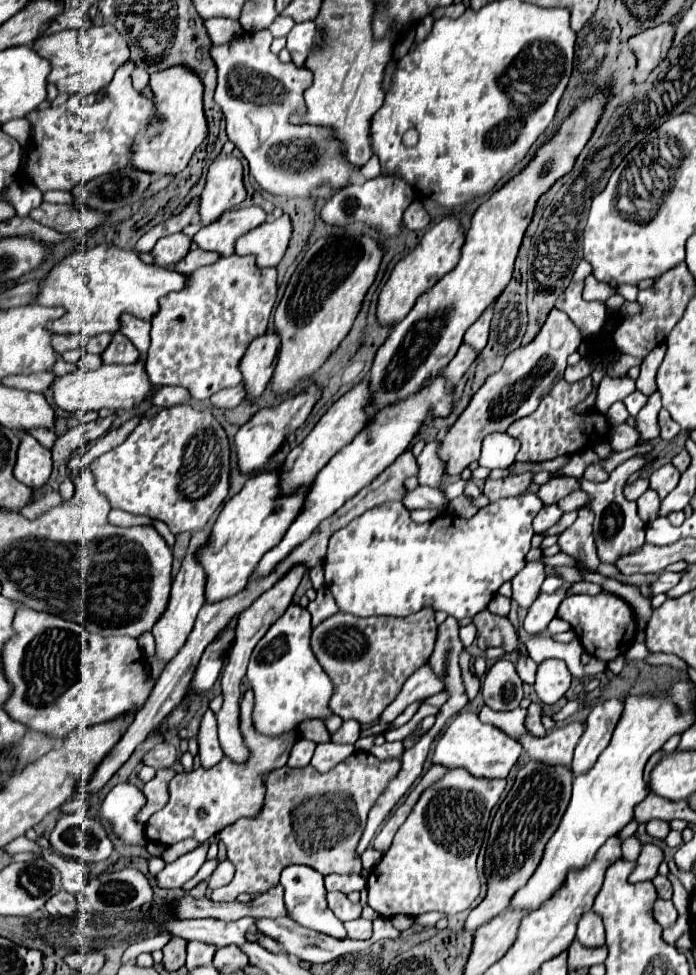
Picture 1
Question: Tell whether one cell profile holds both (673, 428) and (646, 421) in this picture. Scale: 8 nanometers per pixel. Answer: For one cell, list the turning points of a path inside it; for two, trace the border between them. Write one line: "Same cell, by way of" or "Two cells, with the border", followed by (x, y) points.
Two cells, with the border (659, 436), (660, 429), (658, 416), (661, 412), (661, 409), (663, 409)

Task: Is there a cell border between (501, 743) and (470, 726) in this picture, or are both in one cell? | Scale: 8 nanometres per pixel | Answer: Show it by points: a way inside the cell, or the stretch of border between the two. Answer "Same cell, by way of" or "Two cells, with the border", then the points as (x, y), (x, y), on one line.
Same cell, by way of (482, 745)

